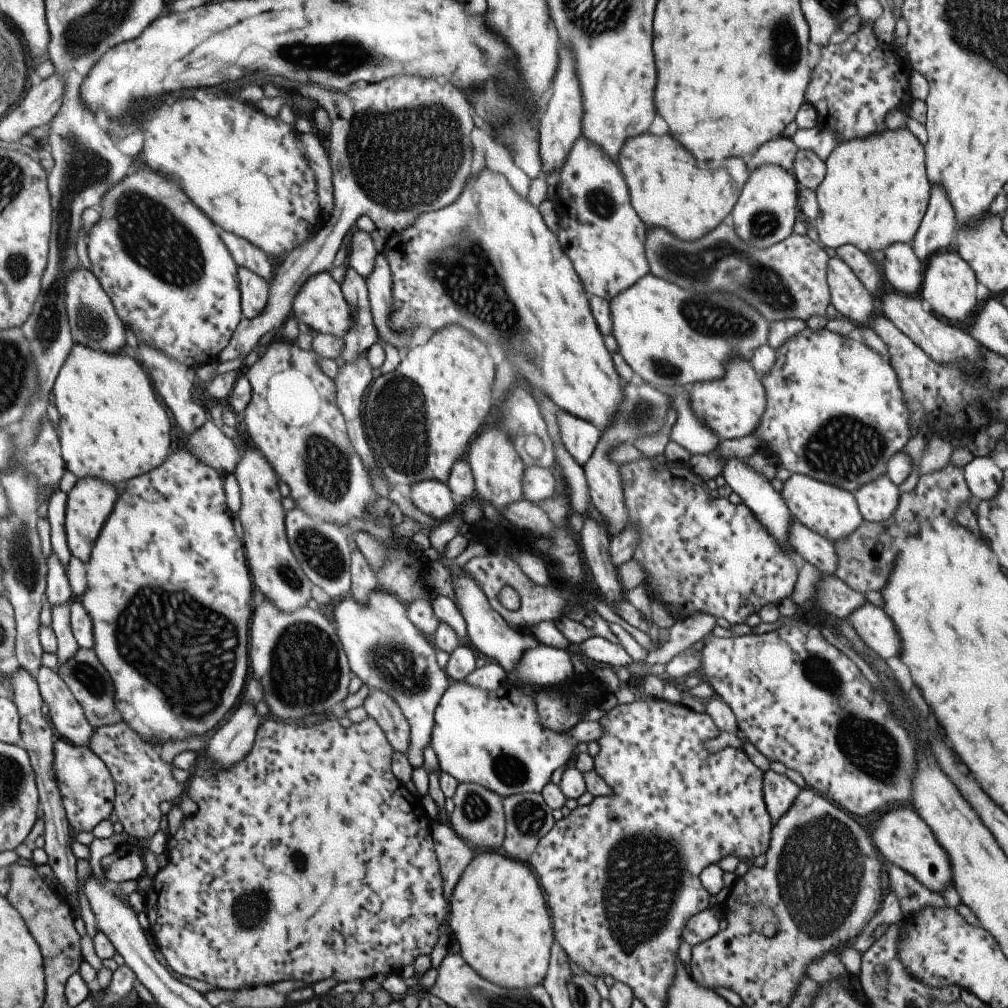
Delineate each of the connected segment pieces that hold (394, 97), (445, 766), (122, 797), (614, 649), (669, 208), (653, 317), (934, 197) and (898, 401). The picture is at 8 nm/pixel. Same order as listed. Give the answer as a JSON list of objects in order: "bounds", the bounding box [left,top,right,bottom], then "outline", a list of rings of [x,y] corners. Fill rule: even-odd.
[{"bounds":[216,76,473,362],"outline":[[[397,76],[385,78],[375,84],[358,82],[355,88],[344,93],[324,90],[323,87],[312,84],[294,88],[292,92],[303,98],[315,100],[328,114],[329,136],[325,143],[331,166],[333,210],[331,214],[327,214],[323,226],[307,241],[303,240],[299,246],[291,248],[293,252],[283,254],[281,260],[273,261],[273,276],[268,285],[265,308],[253,318],[242,317],[233,331],[229,344],[219,352],[216,362],[243,359],[257,345],[263,334],[274,334],[282,328],[284,322],[292,316],[292,300],[299,292],[301,284],[305,284],[305,280],[313,274],[329,271],[344,236],[349,234],[348,231],[354,227],[357,218],[367,216],[375,228],[387,232],[388,235],[401,232],[405,226],[411,226],[419,214],[431,213],[451,204],[461,194],[463,182],[469,176],[473,150],[469,140],[469,132],[473,128],[471,104],[467,102],[465,94],[449,82],[441,84],[433,78]]]},{"bounds":[430,680,603,797],"outline":[[[463,680],[450,681],[447,690],[441,695],[433,715],[430,746],[441,773],[447,772],[458,783],[473,782],[487,790],[495,790],[497,796],[507,797],[517,793],[539,793],[549,782],[551,772],[564,766],[565,759],[571,756],[576,743],[596,742],[601,734],[603,728],[597,721],[579,721],[571,726],[569,732],[557,734],[539,724],[533,698],[522,693],[516,685],[505,680],[497,690],[487,691]]]},{"bounds":[89,721,185,840],"outline":[[[123,721],[94,729],[89,748],[111,774],[115,788],[112,810],[122,830],[138,840],[149,840],[159,826],[162,815],[159,804],[163,800],[171,802],[177,796],[184,796],[185,783],[181,784],[173,778],[170,766],[159,758],[158,748],[145,744]]]},{"bounds":[575,637,632,669],"outline":[[[588,637],[575,645],[577,653],[583,655],[583,659],[607,664],[615,669],[627,669],[627,664],[632,661],[621,645],[612,644],[602,637]]]},{"bounds":[616,134,748,242],"outline":[[[651,134],[627,138],[616,163],[627,185],[631,206],[644,227],[663,228],[681,242],[695,242],[721,224],[735,206],[748,176],[745,164],[737,158],[721,162],[721,166],[693,160],[667,134],[659,138]]]},{"bounds":[608,274,769,386],"outline":[[[645,274],[629,288],[608,301],[611,316],[611,334],[617,344],[617,353],[631,368],[633,374],[651,386],[683,386],[693,382],[709,382],[725,376],[725,364],[733,358],[750,360],[751,352],[767,343],[769,324],[753,306],[741,302],[729,292],[693,292],[677,284]]]},{"bounds":[911,186,955,264],"outline":[[[941,186],[931,187],[925,214],[913,235],[911,250],[921,264],[927,264],[927,256],[951,247],[951,234],[955,230],[955,212]]]},{"bounds":[749,328,911,493],"outline":[[[803,328],[799,334],[791,336],[785,344],[781,344],[779,348],[775,348],[773,351],[775,352],[775,359],[772,367],[759,380],[765,391],[765,410],[763,410],[763,416],[761,416],[757,428],[753,430],[753,434],[749,434],[749,436],[759,440],[758,448],[760,453],[773,456],[776,458],[780,468],[785,468],[791,473],[799,473],[809,478],[815,478],[815,480],[838,486],[851,493],[855,492],[859,486],[863,486],[863,484],[875,480],[877,476],[885,474],[885,464],[893,454],[903,450],[909,440],[909,430],[911,430],[909,420],[907,420],[909,412],[907,412],[903,394],[899,390],[899,380],[897,380],[893,368],[887,364],[885,357],[875,353],[873,349],[867,347],[861,340],[852,340],[848,336],[837,335],[826,328],[819,330],[819,332]]]}]

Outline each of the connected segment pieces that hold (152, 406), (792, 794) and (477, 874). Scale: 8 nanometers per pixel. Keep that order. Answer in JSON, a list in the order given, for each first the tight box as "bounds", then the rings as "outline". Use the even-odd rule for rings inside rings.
[{"bounds":[52,341,173,487],"outline":[[[73,341],[65,362],[56,374],[52,393],[54,406],[59,414],[56,431],[59,434],[60,456],[64,468],[75,478],[99,478],[115,487],[119,482],[143,474],[165,460],[173,424],[171,417],[165,414],[161,402],[157,400],[147,376],[145,368],[123,350],[119,354],[107,354]]]},{"bounds":[762,769,800,825],"outline":[[[771,769],[762,773],[763,802],[772,825],[787,812],[800,789],[785,774],[775,773]]]},{"bounds":[447,851,553,990],"outline":[[[486,851],[473,855],[451,890],[450,907],[447,924],[450,936],[459,945],[461,958],[475,971],[475,974],[507,990],[515,988],[525,990],[541,984],[549,964],[553,932],[542,888],[526,862],[513,860],[501,851]]]}]

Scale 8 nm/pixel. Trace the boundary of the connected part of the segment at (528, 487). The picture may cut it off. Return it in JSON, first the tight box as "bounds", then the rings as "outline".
{"bounds":[521,466,556,503],"outline":[[[524,466],[521,476],[521,492],[523,500],[535,503],[555,496],[556,478],[549,469],[539,466]]]}

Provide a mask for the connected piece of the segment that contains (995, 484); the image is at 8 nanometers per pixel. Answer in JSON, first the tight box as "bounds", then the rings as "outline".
{"bounds":[962,456,1001,500],"outline":[[[988,456],[973,457],[962,467],[963,478],[973,498],[989,500],[1001,484],[1001,470]]]}

